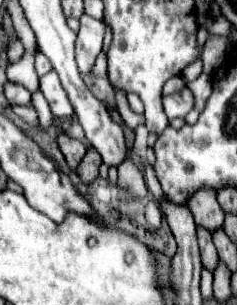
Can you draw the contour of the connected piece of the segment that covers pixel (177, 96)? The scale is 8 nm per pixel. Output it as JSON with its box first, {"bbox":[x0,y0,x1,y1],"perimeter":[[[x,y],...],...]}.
{"bbox":[162,87,194,119],"perimeter":[[[184,87],[182,91],[164,97],[162,103],[164,103],[164,113],[168,119],[186,117],[188,111],[194,107],[194,93],[188,87]]]}

